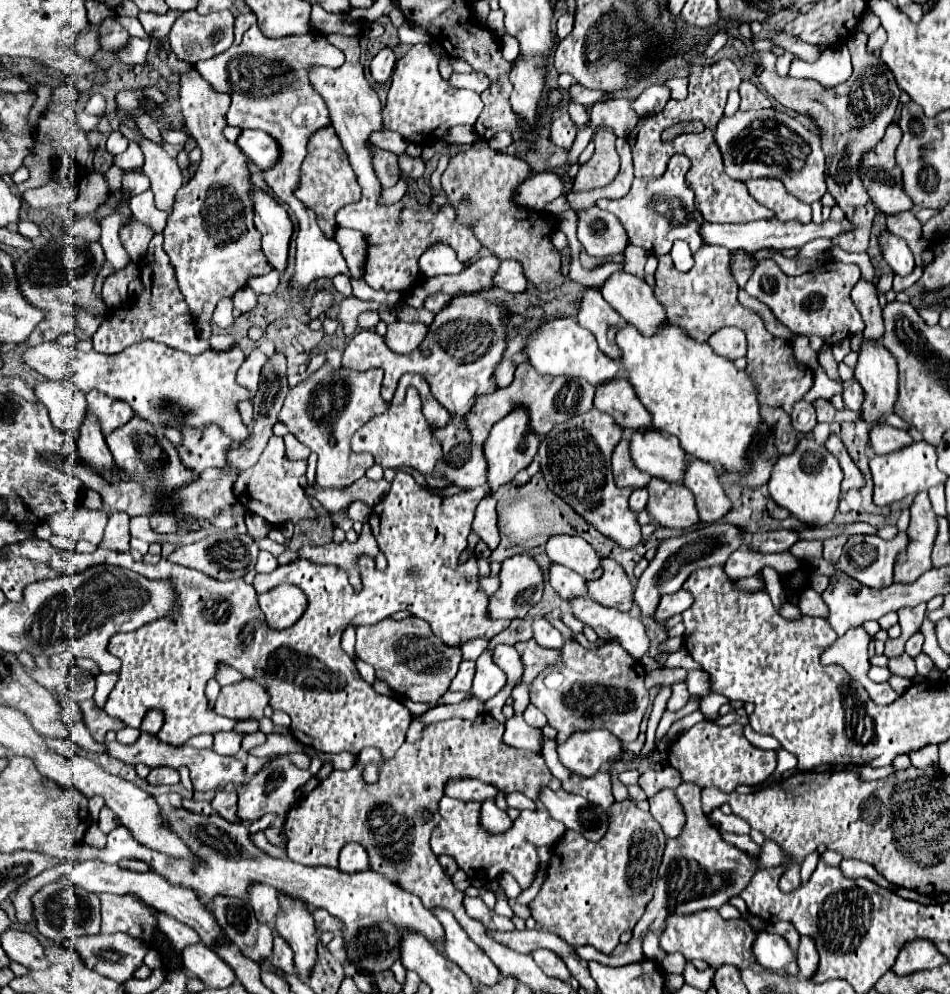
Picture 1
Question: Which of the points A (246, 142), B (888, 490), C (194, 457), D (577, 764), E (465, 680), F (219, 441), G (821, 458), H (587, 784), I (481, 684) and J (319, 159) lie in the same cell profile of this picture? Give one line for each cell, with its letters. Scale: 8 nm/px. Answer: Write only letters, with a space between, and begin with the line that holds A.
A
B
C F
D
E
G
H
I
J

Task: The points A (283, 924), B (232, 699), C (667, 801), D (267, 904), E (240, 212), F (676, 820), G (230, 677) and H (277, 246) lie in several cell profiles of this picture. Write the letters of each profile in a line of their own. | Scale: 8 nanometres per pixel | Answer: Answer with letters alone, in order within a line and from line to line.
A
B
C F
D
E
G
H

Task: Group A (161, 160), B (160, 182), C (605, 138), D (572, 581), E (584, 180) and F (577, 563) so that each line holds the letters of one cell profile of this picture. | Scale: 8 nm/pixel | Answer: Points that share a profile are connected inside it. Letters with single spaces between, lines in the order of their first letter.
A B
C E
D
F

